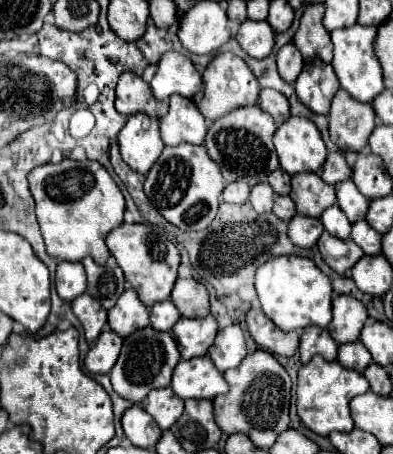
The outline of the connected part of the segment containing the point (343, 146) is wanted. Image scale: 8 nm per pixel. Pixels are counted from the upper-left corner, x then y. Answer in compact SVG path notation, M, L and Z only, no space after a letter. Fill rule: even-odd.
M339 89L331 103L329 133L331 141L341 151L361 151L375 129L375 111L369 103L353 99L345 89Z

